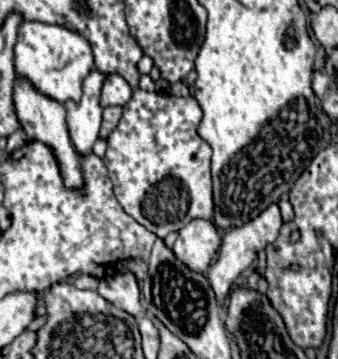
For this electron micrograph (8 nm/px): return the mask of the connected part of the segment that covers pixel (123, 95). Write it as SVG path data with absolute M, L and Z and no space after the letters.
M110 75L102 87L102 107L126 105L132 97L132 89L122 75Z

